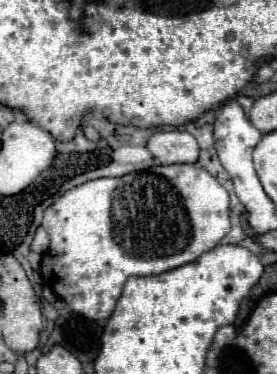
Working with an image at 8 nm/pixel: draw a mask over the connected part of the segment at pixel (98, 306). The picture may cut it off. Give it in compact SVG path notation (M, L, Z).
M154 164L144 172L80 184L64 192L44 212L42 228L50 234L50 250L42 258L42 280L72 312L96 322L108 320L120 300L124 282L130 276L150 276L178 268L218 246L230 232L228 202L228 190L198 164Z

